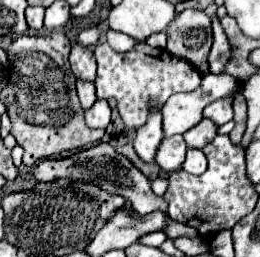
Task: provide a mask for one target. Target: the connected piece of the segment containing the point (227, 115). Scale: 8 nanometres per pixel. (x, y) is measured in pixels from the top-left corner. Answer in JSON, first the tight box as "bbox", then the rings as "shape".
{"bbox":[203,96,233,126],"shape":[[[233,96],[227,98],[219,98],[215,102],[211,102],[205,110],[203,110],[205,118],[211,118],[211,122],[215,122],[217,126],[233,120]]]}

